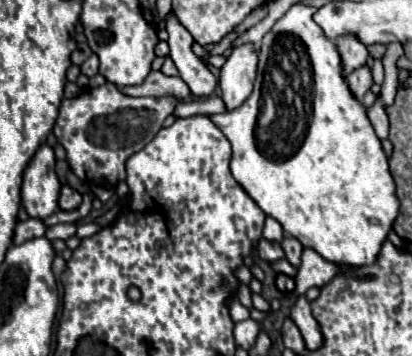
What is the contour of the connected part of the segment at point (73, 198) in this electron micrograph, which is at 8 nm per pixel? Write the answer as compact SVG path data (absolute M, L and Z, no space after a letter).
M63 186L61 196L59 196L59 208L71 212L71 210L79 208L79 204L81 204L81 194L77 190L73 190L71 186Z

